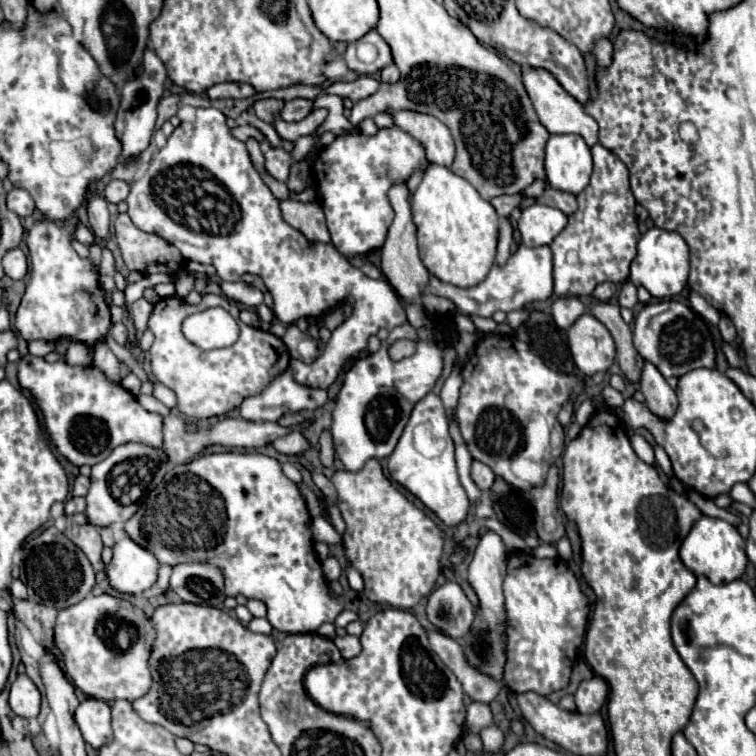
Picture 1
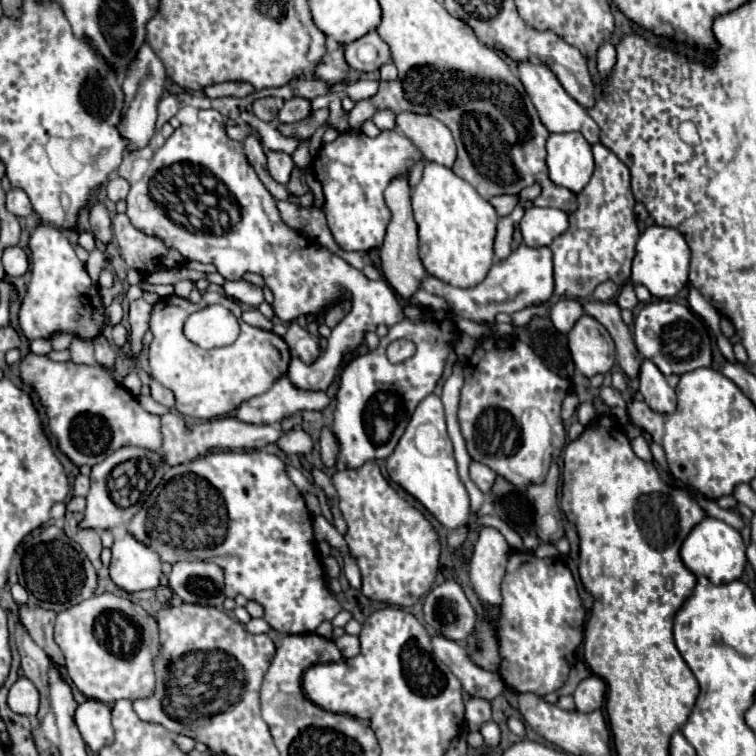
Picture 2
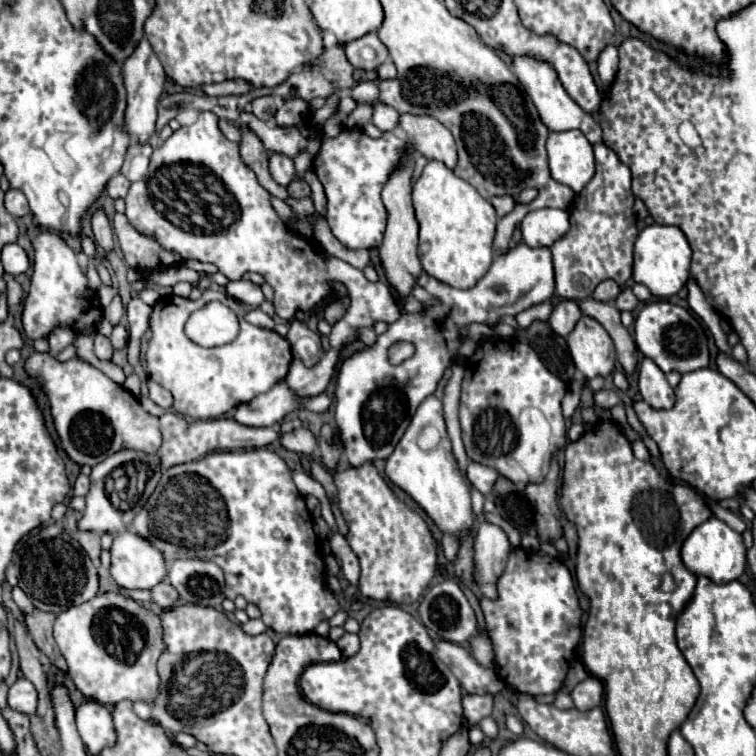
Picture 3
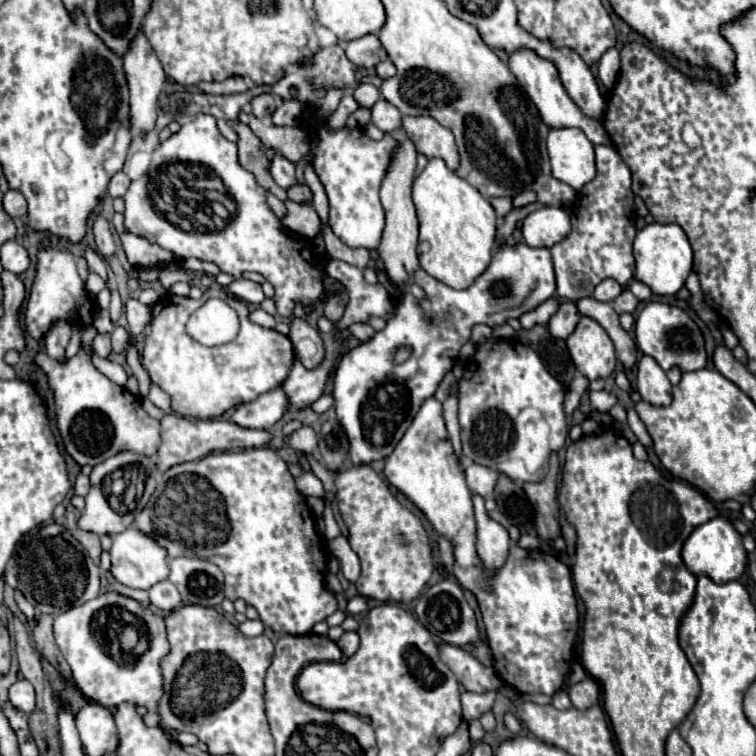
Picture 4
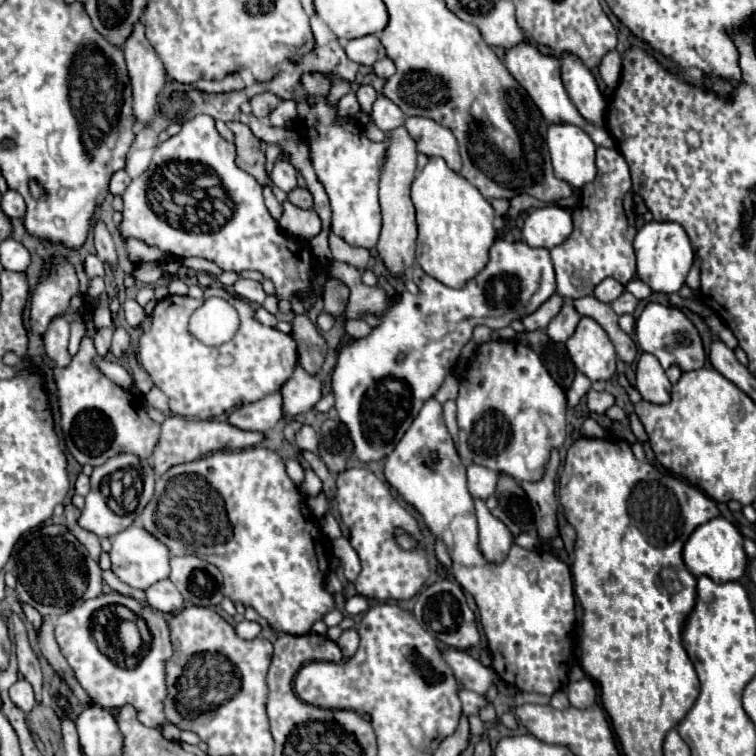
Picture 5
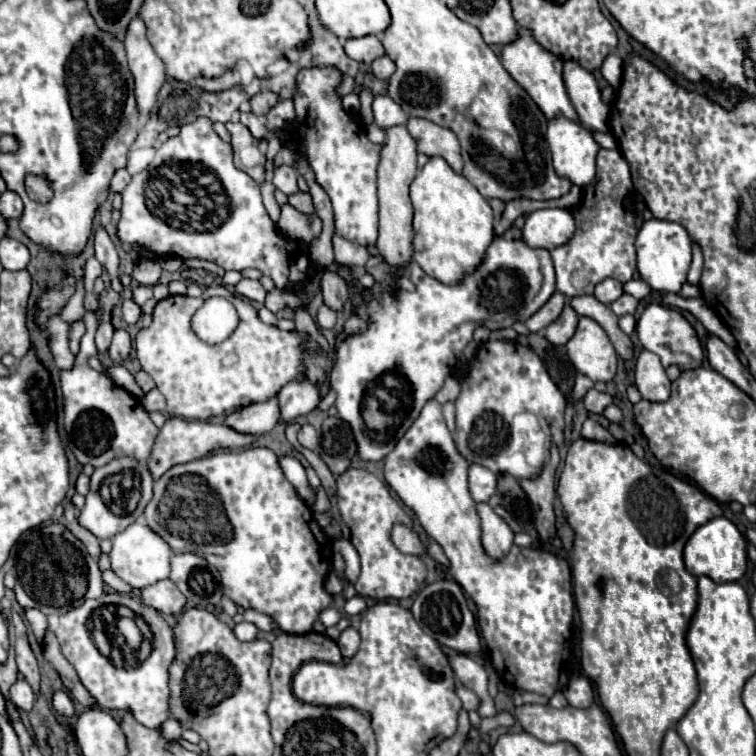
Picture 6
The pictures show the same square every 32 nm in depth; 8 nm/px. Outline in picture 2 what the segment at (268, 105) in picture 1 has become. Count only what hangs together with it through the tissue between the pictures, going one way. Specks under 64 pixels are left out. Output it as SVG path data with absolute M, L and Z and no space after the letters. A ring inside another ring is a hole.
M258 98L258 100L254 100L252 110L254 110L254 114L256 114L260 120L270 122L270 120L276 118L278 102L276 102L276 98Z

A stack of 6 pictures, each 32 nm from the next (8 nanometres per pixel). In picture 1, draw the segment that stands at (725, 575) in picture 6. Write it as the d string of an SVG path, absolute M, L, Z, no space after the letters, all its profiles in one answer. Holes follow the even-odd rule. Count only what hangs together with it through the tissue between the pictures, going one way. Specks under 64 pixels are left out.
M702 516L692 526L690 534L680 546L680 558L690 572L694 572L696 576L706 576L712 584L728 584L732 580L738 580L748 564L746 542L738 534L738 530L732 524L710 516Z

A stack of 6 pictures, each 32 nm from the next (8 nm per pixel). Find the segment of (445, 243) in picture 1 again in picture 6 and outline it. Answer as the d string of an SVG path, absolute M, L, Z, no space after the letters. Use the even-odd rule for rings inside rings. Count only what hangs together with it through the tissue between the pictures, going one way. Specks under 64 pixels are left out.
M430 158L410 184L414 206L412 218L412 260L432 278L444 284L456 284L468 270L474 270L484 258L484 250L494 238L494 216L480 192L462 176L456 174L444 158Z

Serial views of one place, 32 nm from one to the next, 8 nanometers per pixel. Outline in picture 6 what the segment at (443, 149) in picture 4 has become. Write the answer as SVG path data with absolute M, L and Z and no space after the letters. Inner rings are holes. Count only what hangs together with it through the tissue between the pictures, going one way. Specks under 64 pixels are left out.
M410 118L406 124L410 136L418 144L418 152L426 156L440 156L444 158L454 172L462 172L462 150L456 134L450 128L438 126L424 118Z

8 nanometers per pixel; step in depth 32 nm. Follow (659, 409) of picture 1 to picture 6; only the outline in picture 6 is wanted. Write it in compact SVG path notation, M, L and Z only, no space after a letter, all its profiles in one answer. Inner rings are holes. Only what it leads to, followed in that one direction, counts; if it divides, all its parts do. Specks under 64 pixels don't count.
M648 350L640 352L640 356L636 358L634 378L636 378L636 386L644 400L650 400L650 402L668 400L670 380L666 376L666 370L664 370L660 358L656 358L656 354L652 354Z

